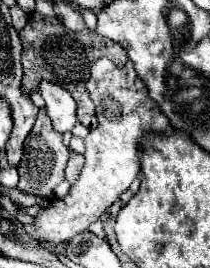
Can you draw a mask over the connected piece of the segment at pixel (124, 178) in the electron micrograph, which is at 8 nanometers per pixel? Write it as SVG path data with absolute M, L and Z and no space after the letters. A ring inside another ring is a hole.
M98 59L90 67L86 89L96 105L98 127L84 139L84 169L66 197L54 199L48 207L42 207L34 217L34 227L24 227L24 231L42 245L56 247L60 243L68 243L74 235L86 231L90 223L98 221L98 217L112 207L120 193L124 193L140 173L138 139L146 133L164 133L170 127L166 115L160 111L158 103L150 99L146 85L138 79L134 63L130 61L118 69L110 59Z

